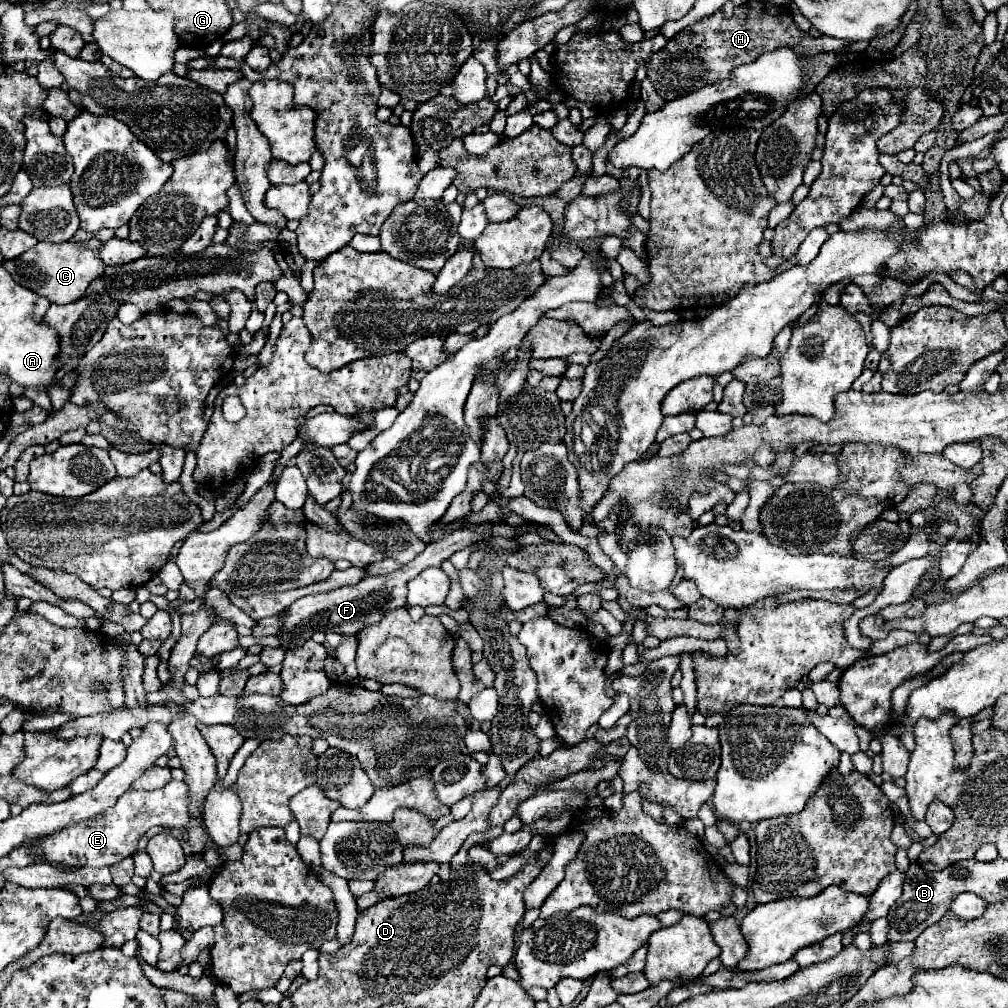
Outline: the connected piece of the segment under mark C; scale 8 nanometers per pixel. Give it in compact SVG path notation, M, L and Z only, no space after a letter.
M38 242L34 248L26 250L22 256L4 260L2 266L12 274L12 278L18 284L48 298L52 304L74 302L84 294L84 288L88 288L88 280L104 272L104 264L96 256L96 250L84 250L76 242L62 242L62 244Z

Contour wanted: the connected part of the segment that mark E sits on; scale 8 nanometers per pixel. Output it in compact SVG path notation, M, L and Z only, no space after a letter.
M180 780L168 782L168 786L160 790L128 790L118 802L104 810L100 816L92 820L84 820L84 824L74 824L72 828L62 828L44 840L34 840L28 844L40 846L42 854L50 862L62 862L68 866L112 866L126 856L136 852L138 840L152 826L168 826L170 830L188 830L190 826L190 798L188 786Z

